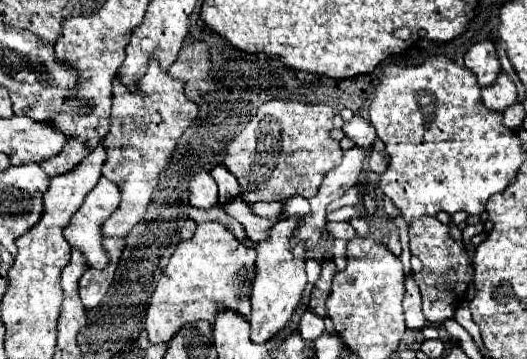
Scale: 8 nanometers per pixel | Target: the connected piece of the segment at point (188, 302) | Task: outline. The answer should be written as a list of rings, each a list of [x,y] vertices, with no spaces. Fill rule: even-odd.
[[[219,221],[199,223],[191,239],[179,241],[175,253],[171,255],[165,277],[157,283],[145,315],[145,329],[151,343],[167,343],[185,325],[199,319],[207,319],[213,325],[215,309],[227,305],[229,309],[239,309],[245,317],[249,307],[249,283],[251,273],[255,273],[255,249],[243,245],[227,225]]]

